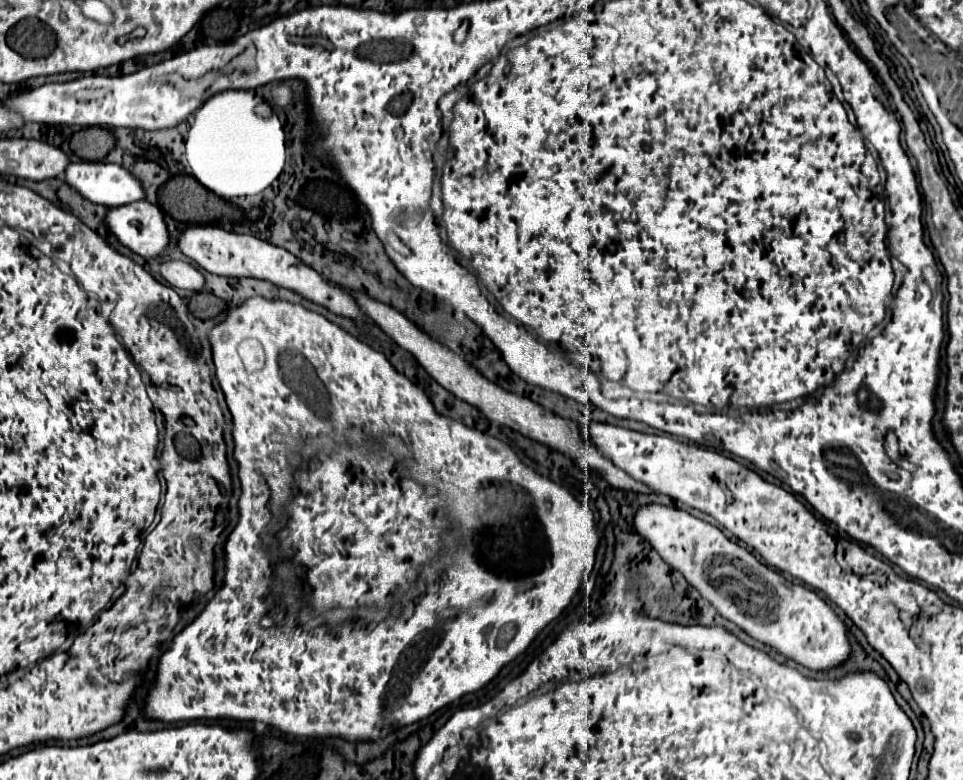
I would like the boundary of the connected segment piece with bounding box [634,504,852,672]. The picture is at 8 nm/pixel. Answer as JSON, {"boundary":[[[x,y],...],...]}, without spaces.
{"boundary":[[[660,504],[640,508],[634,516],[634,526],[664,562],[682,572],[702,598],[712,602],[726,620],[738,624],[754,640],[814,672],[830,672],[850,658],[852,644],[846,624],[814,590],[788,582],[776,570],[758,562],[752,552],[730,542],[716,526]]]}

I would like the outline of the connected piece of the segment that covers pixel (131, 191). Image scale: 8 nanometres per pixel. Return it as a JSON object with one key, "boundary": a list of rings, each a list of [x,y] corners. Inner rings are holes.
{"boundary":[[[72,162],[64,170],[64,182],[74,188],[82,198],[86,198],[92,204],[102,204],[102,206],[124,206],[136,200],[144,198],[144,188],[142,184],[122,166],[118,164],[104,164],[104,162]]]}

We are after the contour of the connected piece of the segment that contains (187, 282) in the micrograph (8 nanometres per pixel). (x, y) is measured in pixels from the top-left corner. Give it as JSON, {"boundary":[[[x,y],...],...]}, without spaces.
{"boundary":[[[168,260],[160,264],[160,274],[166,278],[166,282],[174,288],[184,288],[192,292],[200,292],[204,286],[204,276],[198,268],[194,268],[188,262],[182,260]]]}

